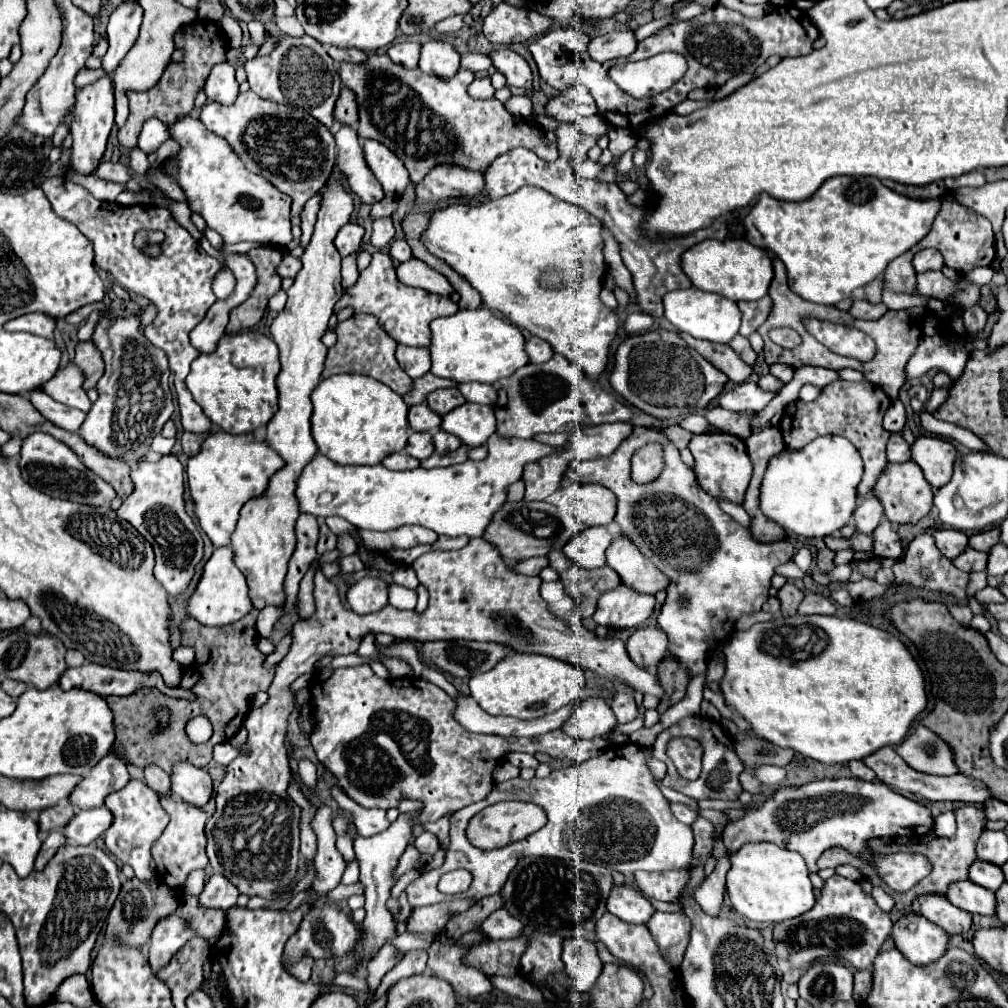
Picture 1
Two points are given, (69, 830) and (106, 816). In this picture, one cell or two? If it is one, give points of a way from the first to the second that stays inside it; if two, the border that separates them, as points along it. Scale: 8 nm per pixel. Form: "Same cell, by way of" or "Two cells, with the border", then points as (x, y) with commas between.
Same cell, by way of (73, 825)

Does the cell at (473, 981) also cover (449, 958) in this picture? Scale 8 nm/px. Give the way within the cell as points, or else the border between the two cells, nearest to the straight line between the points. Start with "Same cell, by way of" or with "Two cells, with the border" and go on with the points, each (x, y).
Same cell, by way of (459, 970)

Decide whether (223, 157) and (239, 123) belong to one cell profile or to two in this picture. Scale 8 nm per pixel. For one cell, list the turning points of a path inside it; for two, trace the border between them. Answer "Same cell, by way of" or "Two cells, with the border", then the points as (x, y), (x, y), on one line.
Two cells, with the border (199, 118), (210, 131), (222, 136), (229, 143), (229, 148), (232, 148), (232, 151), (245, 163), (246, 169), (261, 175), (271, 184)

